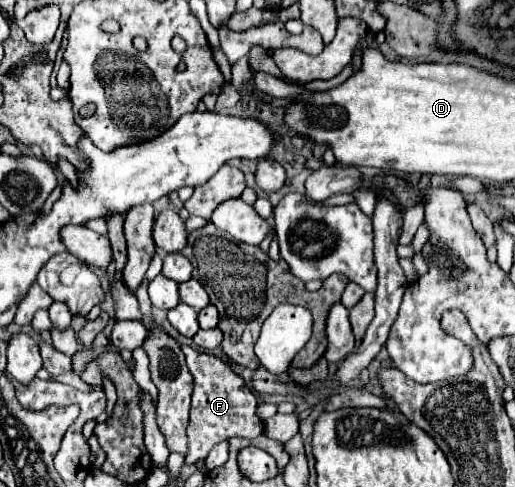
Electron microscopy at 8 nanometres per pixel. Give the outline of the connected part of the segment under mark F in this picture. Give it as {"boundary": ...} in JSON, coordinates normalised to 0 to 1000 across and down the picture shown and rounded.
{"boundary":[[[351,708],[363,754],[379,774],[379,799],[375,799],[375,823],[371,823],[371,856],[363,877],[367,897],[367,922],[359,951],[375,955],[386,943],[398,943],[410,918],[421,910],[449,901],[449,897],[472,897],[472,901],[495,901],[511,889],[511,864],[495,852],[499,819],[491,803],[472,786],[472,778],[425,733],[383,721],[367,708]]]}

